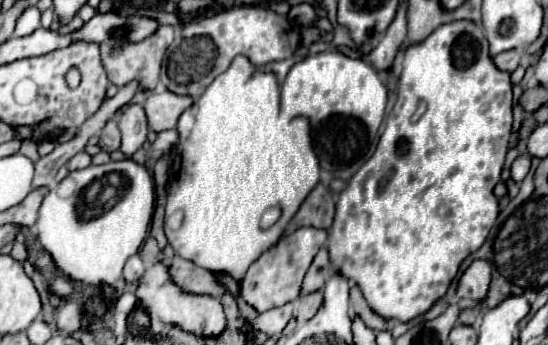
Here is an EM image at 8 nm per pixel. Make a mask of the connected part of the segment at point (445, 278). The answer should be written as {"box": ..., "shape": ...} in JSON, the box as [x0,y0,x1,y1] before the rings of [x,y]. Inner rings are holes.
{"box":[327,22,511,322],"shape":[[[451,22],[433,30],[421,44],[405,48],[393,112],[385,122],[375,154],[339,194],[335,218],[327,234],[331,268],[351,278],[377,314],[407,322],[427,312],[445,296],[459,272],[459,264],[481,248],[499,216],[493,188],[499,182],[509,148],[511,124],[509,72],[501,72],[493,64],[481,24]],[[419,102],[425,102],[427,110],[413,122],[411,116]]]}

